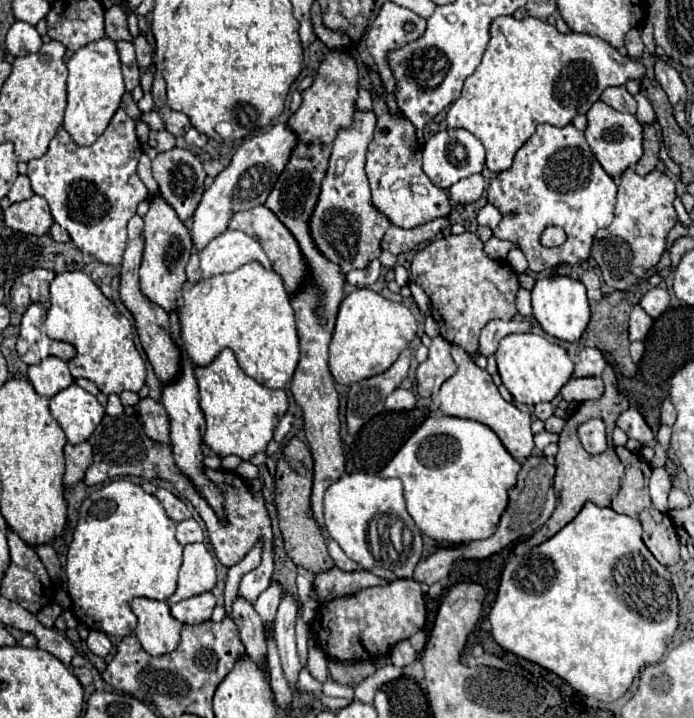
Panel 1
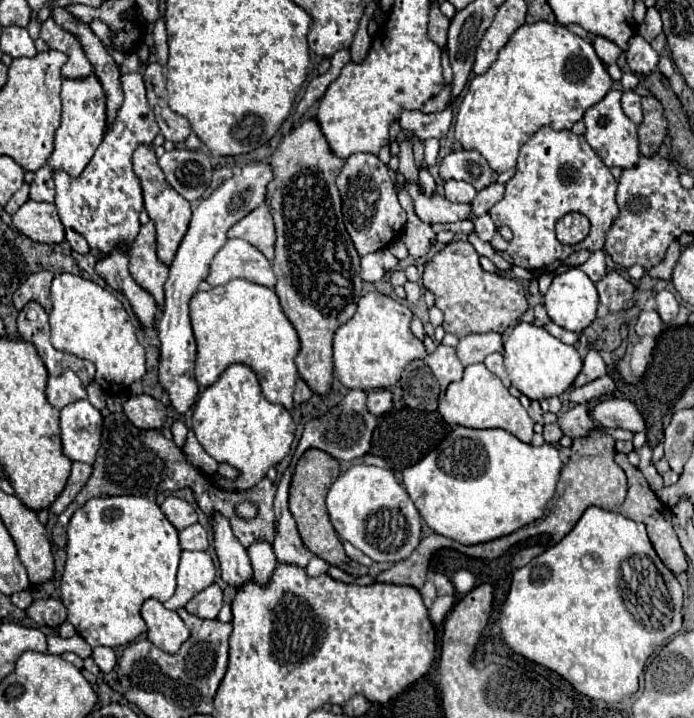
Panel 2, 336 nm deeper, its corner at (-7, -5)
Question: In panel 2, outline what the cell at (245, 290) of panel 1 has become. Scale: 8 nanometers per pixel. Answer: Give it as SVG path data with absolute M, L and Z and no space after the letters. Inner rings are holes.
M235 278L209 292L197 292L191 298L191 324L197 340L195 380L201 388L211 386L221 372L233 364L247 364L257 372L263 396L269 402L293 410L293 388L299 378L295 358L301 350L297 330L285 316L275 290Z

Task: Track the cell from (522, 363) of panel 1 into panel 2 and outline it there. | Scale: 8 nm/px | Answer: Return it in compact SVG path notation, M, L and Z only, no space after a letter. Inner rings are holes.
M519 322L513 328L511 336L505 342L503 356L511 384L529 400L539 400L539 402L567 392L583 368L583 360L579 358L573 346L563 344L559 338L551 336L545 328L525 322Z

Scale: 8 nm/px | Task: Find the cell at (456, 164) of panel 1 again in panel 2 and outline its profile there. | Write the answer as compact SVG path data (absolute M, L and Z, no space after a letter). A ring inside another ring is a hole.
M457 150L447 154L439 166L439 176L443 180L469 182L475 190L483 190L493 182L493 170L477 150Z

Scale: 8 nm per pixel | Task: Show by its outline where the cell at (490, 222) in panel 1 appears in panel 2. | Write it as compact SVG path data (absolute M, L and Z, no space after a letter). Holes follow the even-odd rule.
M483 214L483 216L475 218L473 224L475 224L477 236L479 236L483 242L489 242L489 240L493 238L493 234L495 234L495 224L493 224L493 220L491 220L489 214Z

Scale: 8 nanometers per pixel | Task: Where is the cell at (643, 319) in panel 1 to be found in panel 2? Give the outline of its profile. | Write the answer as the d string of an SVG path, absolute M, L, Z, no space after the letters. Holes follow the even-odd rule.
M643 310L639 314L637 324L635 324L635 332L637 332L637 336L651 336L651 338L659 336L659 332L661 332L661 318L659 318L659 314L655 310L651 310L651 312Z

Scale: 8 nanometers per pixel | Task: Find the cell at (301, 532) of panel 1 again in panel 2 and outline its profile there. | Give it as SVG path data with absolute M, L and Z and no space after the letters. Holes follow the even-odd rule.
M307 450L297 466L295 466L295 472L293 472L293 478L291 478L291 490L289 490L289 510L297 522L297 528L299 528L299 534L301 534L301 540L303 544L319 558L323 558L327 564L331 566L337 566L341 568L343 572L351 574L351 576L361 576L361 574L367 574L369 568L361 568L359 564L351 562L345 552L343 552L343 544L337 536L337 532L333 530L331 522L329 522L329 514L327 514L327 508L325 508L325 496L329 492L329 488L333 486L335 478L339 476L339 464L335 458L331 458L327 452L323 450Z

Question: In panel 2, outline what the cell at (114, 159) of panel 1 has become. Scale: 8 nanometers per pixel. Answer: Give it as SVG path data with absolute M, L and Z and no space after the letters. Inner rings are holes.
M123 74L121 76L123 88L123 104L117 110L113 124L109 126L101 146L95 150L95 156L81 172L81 176L73 178L63 170L53 172L55 180L55 206L59 210L59 218L65 228L79 232L89 248L101 256L111 254L115 248L129 250L133 240L139 234L141 222L139 214L143 212L143 190L141 180L133 172L133 152L137 146L145 144L151 146L153 138L159 134L159 126L155 122L155 114L145 96L143 74Z

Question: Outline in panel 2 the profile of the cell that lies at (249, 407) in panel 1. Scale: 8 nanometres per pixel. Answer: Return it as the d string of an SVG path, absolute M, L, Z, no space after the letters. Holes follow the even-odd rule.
M231 364L215 384L201 392L193 408L193 432L209 456L239 470L237 480L215 478L217 486L223 490L247 490L247 486L265 478L267 470L287 456L295 424L285 406L263 398L259 380L249 366Z

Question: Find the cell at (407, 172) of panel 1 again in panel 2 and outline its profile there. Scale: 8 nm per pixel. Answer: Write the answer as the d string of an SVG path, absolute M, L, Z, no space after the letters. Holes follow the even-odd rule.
M405 180L403 184L401 182L395 182L395 192L399 194L401 190L407 190L409 192L409 196L413 200L415 214L423 222L427 222L427 224L459 222L459 220L465 220L469 216L469 212L471 212L471 206L469 204L449 202L439 192L433 192L431 196L427 196L417 182L409 182L409 180Z

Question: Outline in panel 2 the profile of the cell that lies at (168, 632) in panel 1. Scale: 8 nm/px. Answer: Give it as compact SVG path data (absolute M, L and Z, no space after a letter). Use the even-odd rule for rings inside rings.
M147 600L141 608L141 616L147 624L149 640L167 654L177 654L181 644L189 638L189 628L179 614L167 610L159 600Z

